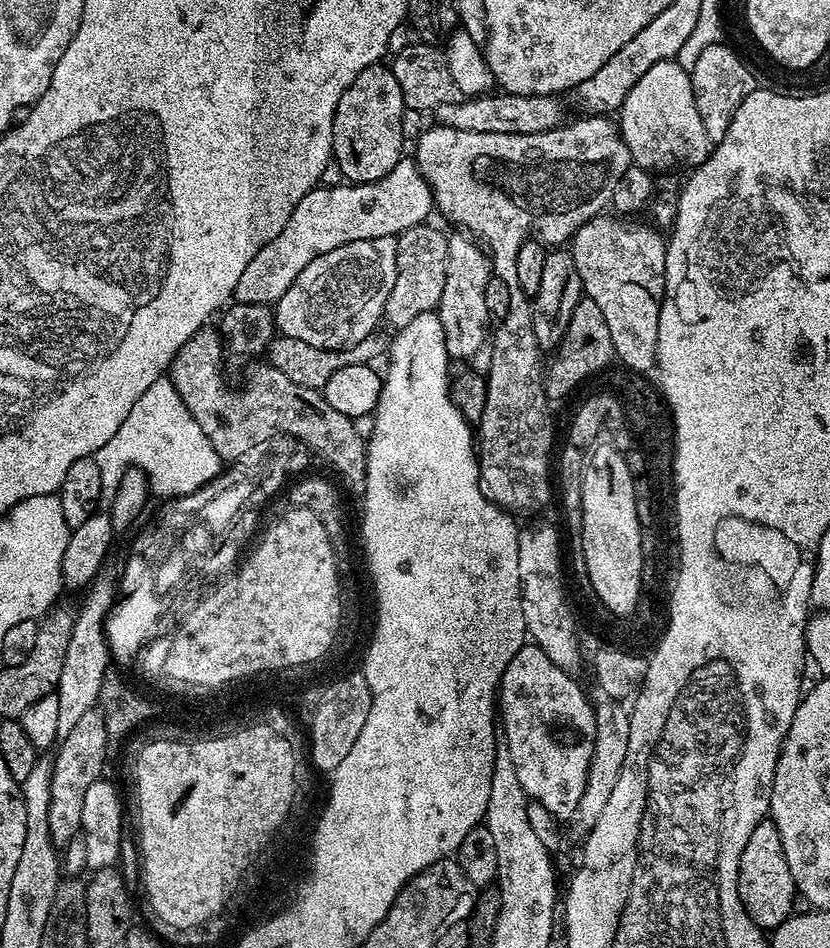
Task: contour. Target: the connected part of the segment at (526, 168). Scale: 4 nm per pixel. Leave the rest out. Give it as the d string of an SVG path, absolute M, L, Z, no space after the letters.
M588 114L584 120L576 120L573 124L563 123L559 127L548 129L538 134L474 134L470 130L454 130L450 126L431 126L416 140L416 153L414 159L420 172L428 180L432 188L432 202L437 213L441 212L450 223L459 226L465 233L471 234L486 249L488 258L492 262L492 275L497 280L506 282L507 293L510 294L510 304L507 312L500 318L501 324L497 329L493 329L490 345L490 360L488 362L488 372L486 371L485 380L487 382L486 405L483 406L482 418L478 425L478 435L476 446L478 449L479 462L479 488L483 496L493 504L499 505L504 511L519 516L526 514L532 516L539 513L550 500L550 478L552 482L552 460L550 464L550 454L554 442L554 426L548 416L550 402L543 388L544 364L540 356L542 349L536 342L534 327L532 326L532 304L531 297L528 297L519 285L518 279L518 250L528 239L535 238L545 246L564 246L571 241L572 236L588 220L593 220L595 216L601 215L611 205L614 186L618 186L618 178L628 168L633 167L632 155L626 146L626 142L620 136L620 129L615 119L609 118L604 114Z

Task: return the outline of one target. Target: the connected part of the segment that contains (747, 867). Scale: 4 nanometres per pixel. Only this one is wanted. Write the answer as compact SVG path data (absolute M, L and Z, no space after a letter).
M770 818L758 822L750 838L746 838L746 850L742 850L738 866L738 894L744 913L762 930L774 930L793 915L792 899L798 896L796 883L790 874L790 866L786 866L778 826Z

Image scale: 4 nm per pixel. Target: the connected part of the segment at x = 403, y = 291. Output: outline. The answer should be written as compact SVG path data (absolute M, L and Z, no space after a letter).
M432 222L414 226L396 237L394 290L390 290L390 298L386 298L382 317L385 325L388 323L392 330L398 330L418 314L436 312L439 309L442 290L446 286L447 253L448 236L440 233Z

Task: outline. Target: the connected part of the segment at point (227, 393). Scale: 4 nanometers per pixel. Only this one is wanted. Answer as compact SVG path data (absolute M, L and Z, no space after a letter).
M205 326L197 332L174 354L172 365L166 373L167 379L171 380L174 390L186 402L186 410L202 426L202 434L210 438L210 446L220 455L221 461L235 462L241 461L243 456L251 448L257 447L259 441L265 441L274 434L290 434L300 440L308 447L308 451L317 456L320 455L350 487L356 490L364 487L364 471L366 470L366 456L364 449L366 440L358 437L357 431L352 425L353 417L346 414L338 414L330 402L326 402L323 391L306 386L298 386L298 382L290 382L282 370L278 370L272 364L261 362L252 364L248 368L248 381L241 388L236 388L231 392L228 384L224 381L224 372L220 367L224 364L225 345L222 343L222 336L219 331L212 326Z

